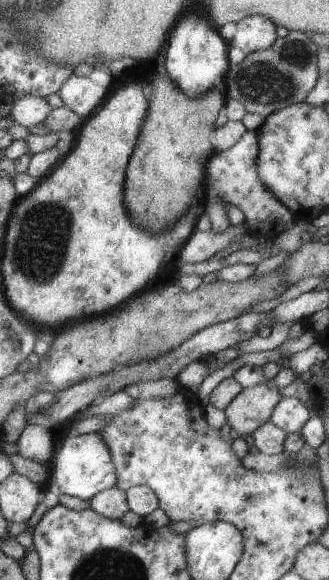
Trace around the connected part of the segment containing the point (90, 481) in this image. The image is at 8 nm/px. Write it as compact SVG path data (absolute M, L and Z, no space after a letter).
M97 432L74 437L66 437L53 456L53 464L48 469L48 483L55 484L56 493L75 496L88 501L92 496L106 488L115 487L115 466L111 462L109 450Z

